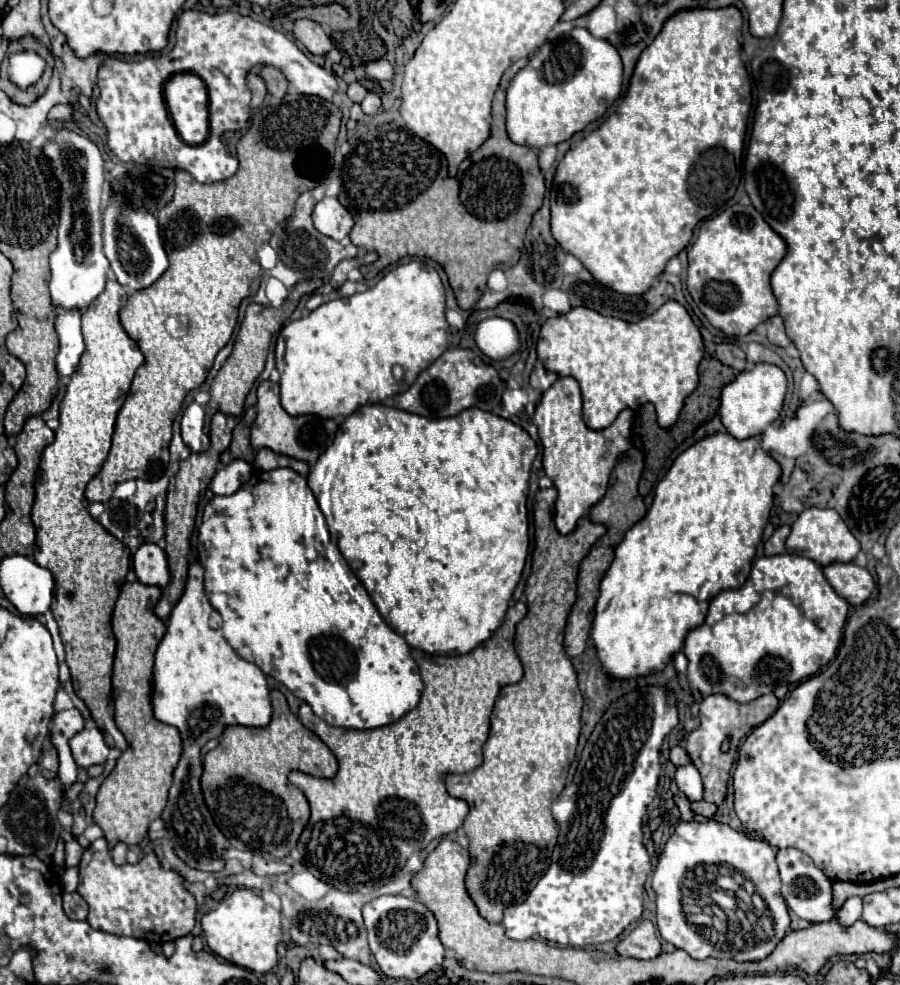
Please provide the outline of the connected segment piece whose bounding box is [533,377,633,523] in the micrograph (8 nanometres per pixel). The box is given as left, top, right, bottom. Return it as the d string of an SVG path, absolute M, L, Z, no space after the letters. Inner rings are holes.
M561 377L543 393L533 417L543 443L543 469L557 487L555 520L561 523L579 521L585 511L603 499L617 457L629 449L633 421L631 409L621 411L615 423L607 429L593 431L583 423L581 407L579 383L573 377Z

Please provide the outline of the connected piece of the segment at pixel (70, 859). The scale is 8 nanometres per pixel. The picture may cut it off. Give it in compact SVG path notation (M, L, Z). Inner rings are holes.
M71 839L71 841L65 843L65 867L75 867L75 865L79 865L81 855L83 855L83 849L81 849L81 845L77 843L77 839Z

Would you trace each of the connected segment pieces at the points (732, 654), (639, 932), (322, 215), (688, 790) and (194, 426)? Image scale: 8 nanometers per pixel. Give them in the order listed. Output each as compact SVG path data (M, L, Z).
M791 553L759 557L753 561L745 585L729 593L719 593L709 605L705 623L687 635L683 653L689 659L689 685L703 697L725 695L737 703L749 703L765 693L773 693L779 685L799 683L819 673L835 657L847 613L849 603L831 589L819 563Z
M641 921L637 929L631 931L629 937L625 937L617 945L617 953L621 957L633 957L633 959L655 959L661 953L661 943L657 939L655 927L651 921Z
M321 199L315 207L313 207L313 225L319 233L335 239L335 241L343 241L353 227L353 215L349 213L347 207L343 207L337 199Z
M689 763L677 769L675 781L679 791L689 799L689 801L701 801L703 799L703 783L699 771Z
M193 401L185 409L183 419L181 419L183 441L195 453L201 453L201 451L205 451L209 447L209 437L203 431L203 419L205 419L205 409L197 401Z

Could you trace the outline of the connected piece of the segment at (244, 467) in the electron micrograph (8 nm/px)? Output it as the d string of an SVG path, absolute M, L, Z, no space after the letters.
M235 459L229 465L221 467L215 477L211 479L211 491L215 495L231 495L235 493L235 489L239 489L241 485L241 473L251 473L251 465L243 459Z

